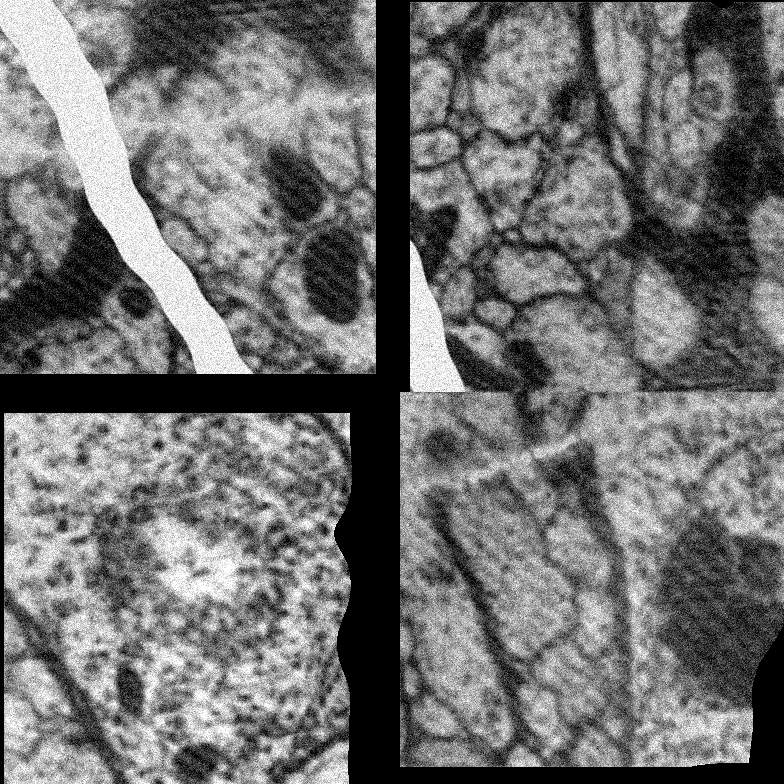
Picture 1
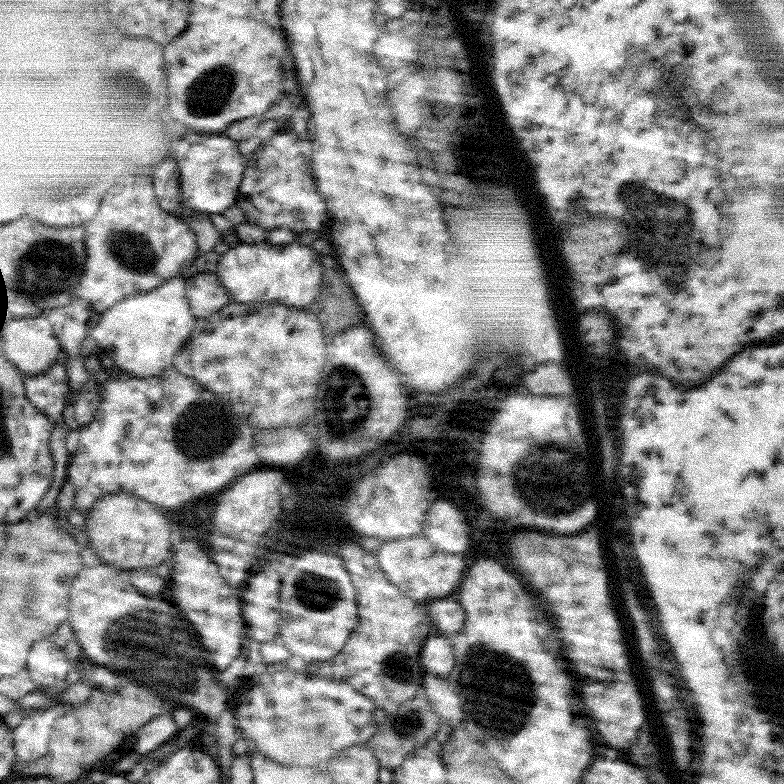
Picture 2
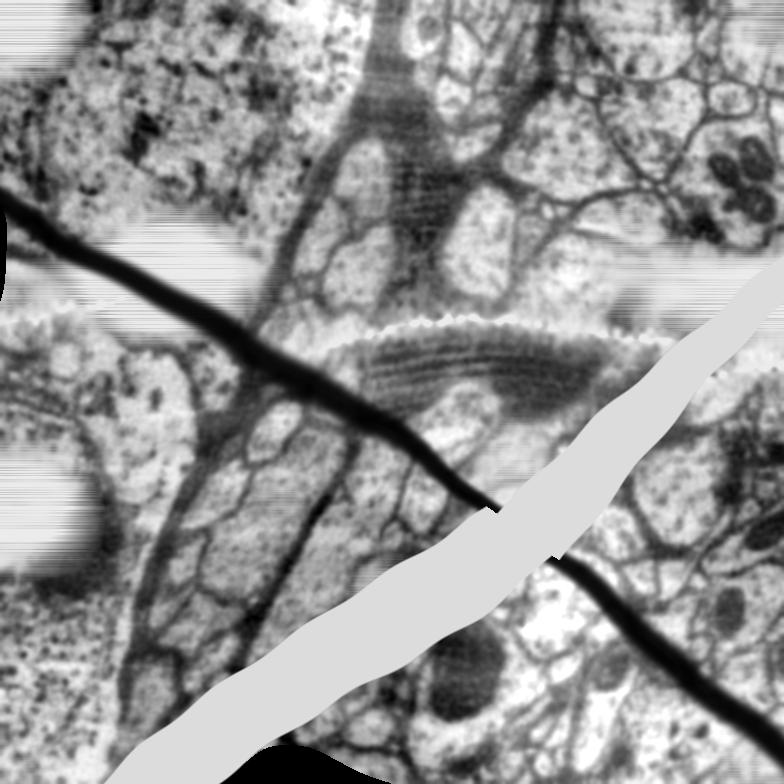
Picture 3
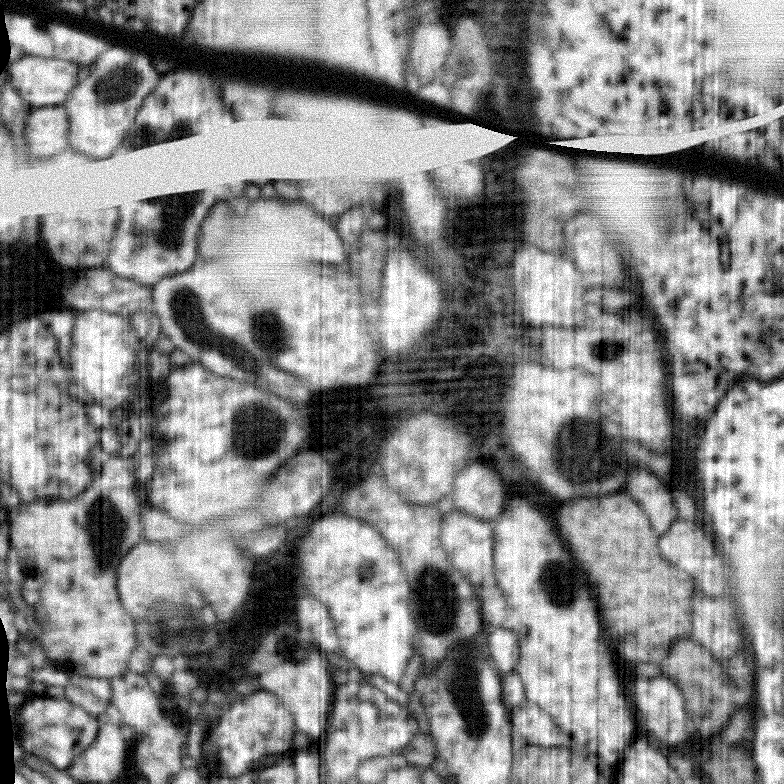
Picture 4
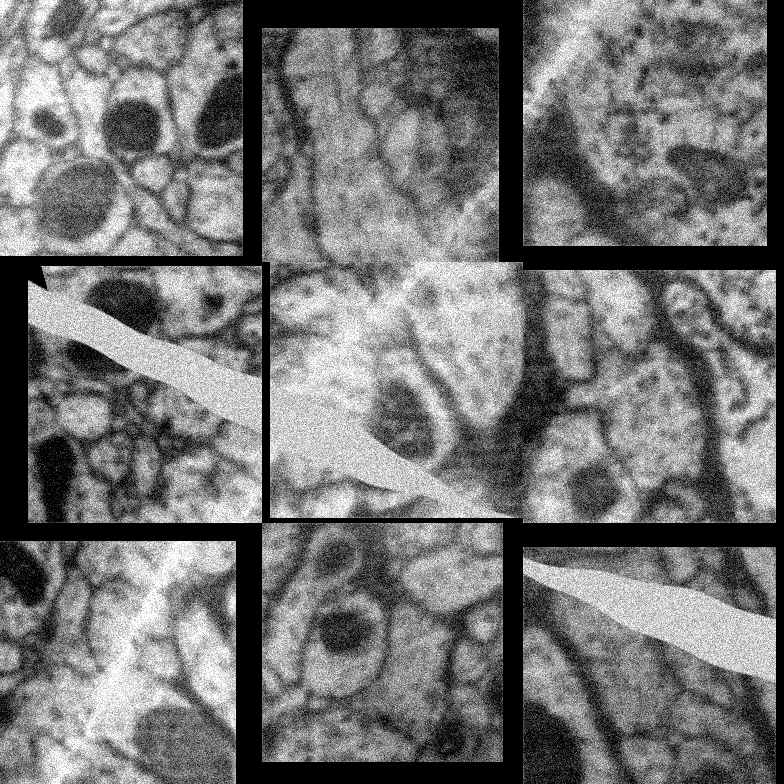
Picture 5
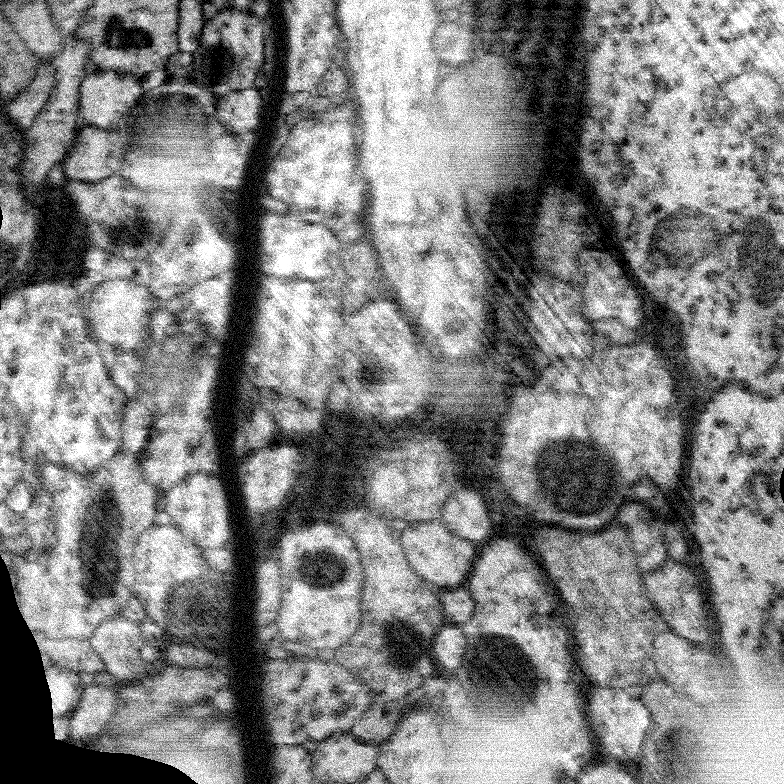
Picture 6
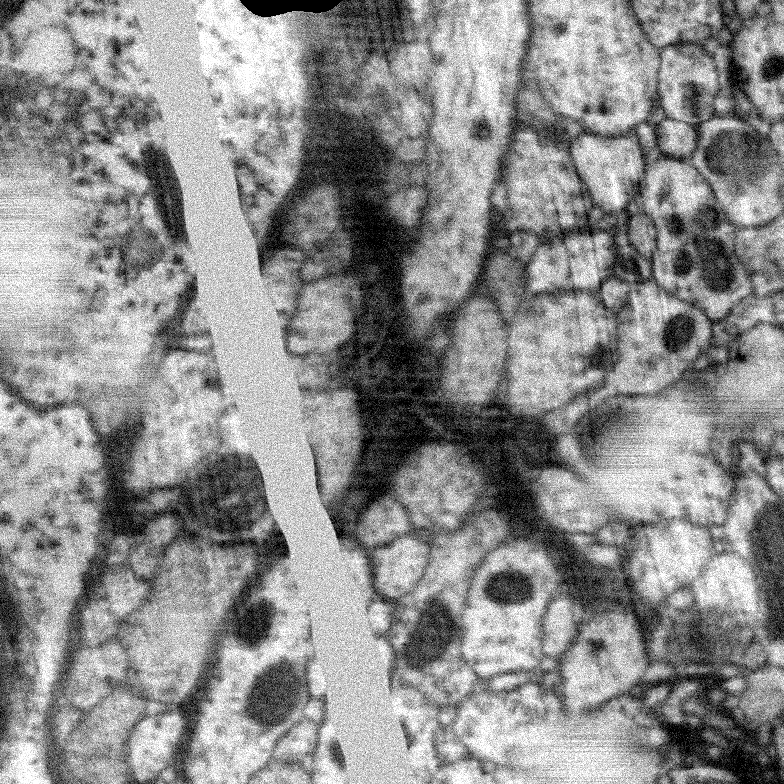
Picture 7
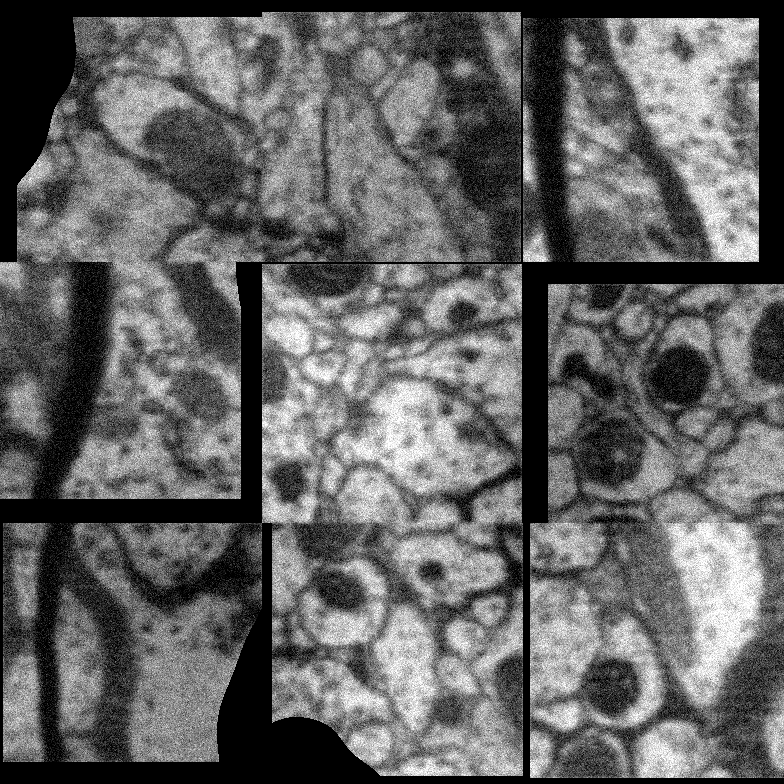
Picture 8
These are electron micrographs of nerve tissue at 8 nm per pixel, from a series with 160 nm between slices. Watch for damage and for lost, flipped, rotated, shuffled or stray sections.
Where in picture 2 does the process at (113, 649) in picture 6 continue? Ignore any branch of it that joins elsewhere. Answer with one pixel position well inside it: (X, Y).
(47, 665)

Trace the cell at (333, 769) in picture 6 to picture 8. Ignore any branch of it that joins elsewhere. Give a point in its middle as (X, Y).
(369, 745)

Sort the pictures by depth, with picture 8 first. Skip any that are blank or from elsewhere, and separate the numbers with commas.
8, 5, 2, 6, 7, 4, 1, 3

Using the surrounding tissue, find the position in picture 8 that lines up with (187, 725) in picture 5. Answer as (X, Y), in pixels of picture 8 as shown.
(187, 124)

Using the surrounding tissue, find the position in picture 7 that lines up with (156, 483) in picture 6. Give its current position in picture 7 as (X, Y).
(728, 516)

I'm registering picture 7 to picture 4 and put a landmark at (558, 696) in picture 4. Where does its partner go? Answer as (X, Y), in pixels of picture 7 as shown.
(260, 726)

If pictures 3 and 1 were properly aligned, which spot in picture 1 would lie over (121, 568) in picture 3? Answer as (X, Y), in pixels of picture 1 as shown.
(648, 609)

